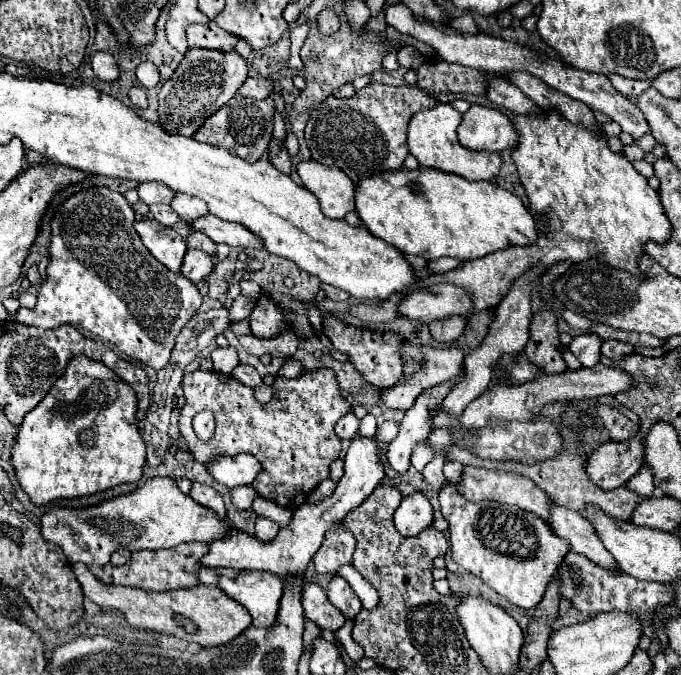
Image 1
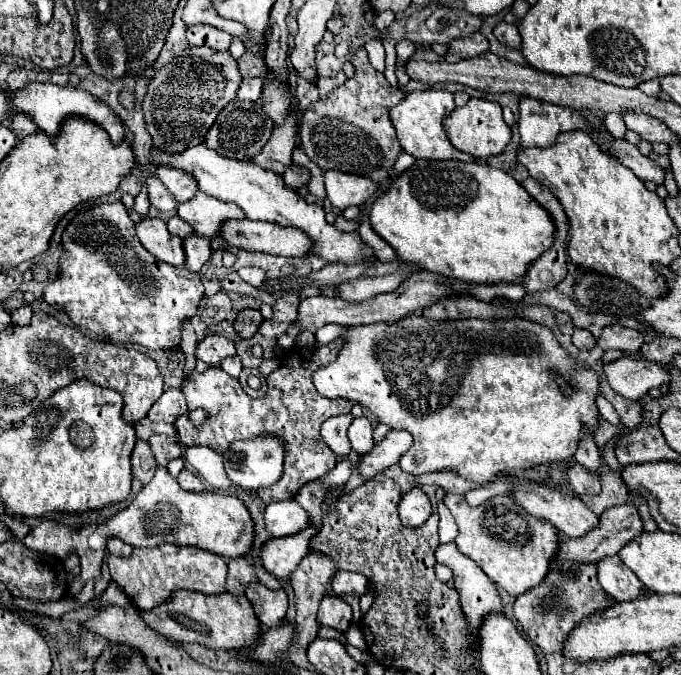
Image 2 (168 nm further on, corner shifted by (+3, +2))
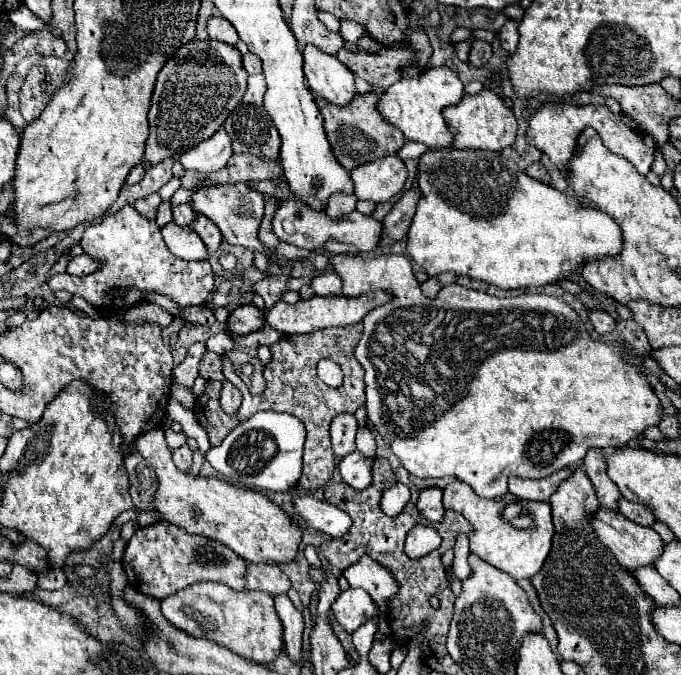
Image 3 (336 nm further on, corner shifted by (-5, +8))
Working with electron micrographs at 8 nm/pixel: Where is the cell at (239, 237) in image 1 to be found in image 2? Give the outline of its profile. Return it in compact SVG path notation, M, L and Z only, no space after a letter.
M249 219L225 221L221 225L221 239L229 247L281 257L303 257L311 249L311 241L301 229Z

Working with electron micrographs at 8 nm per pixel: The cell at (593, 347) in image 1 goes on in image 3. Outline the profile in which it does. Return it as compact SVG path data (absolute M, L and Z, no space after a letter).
M589 311L589 319L599 335L609 335L617 325L617 321L607 311Z

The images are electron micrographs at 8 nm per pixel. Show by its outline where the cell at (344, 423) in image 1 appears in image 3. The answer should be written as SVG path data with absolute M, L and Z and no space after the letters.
M341 413L333 419L331 447L339 459L355 451L355 433L357 433L357 421L351 413Z

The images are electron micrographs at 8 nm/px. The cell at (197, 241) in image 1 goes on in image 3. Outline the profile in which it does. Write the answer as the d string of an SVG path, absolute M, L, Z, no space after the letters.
M189 203L173 207L173 221L177 225L189 225L193 219L195 219L195 213L193 213L193 209L191 209Z

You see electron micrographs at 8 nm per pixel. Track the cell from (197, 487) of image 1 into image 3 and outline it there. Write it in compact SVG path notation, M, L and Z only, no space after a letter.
M181 445L179 449L173 451L173 463L181 469L181 471L187 471L191 467L191 457L193 457L193 451L189 445Z

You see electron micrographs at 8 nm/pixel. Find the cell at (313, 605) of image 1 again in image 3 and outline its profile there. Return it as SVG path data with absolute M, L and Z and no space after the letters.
M351 587L337 597L337 601L331 605L331 609L333 609L337 623L349 633L359 629L365 621L375 619L379 613L377 605L371 603L367 591L351 589Z

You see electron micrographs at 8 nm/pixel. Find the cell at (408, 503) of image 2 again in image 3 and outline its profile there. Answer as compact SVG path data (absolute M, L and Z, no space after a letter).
M429 487L429 489L423 489L419 493L419 501L417 501L417 509L419 513L429 519L429 521L441 521L443 515L445 515L445 507L441 503L441 497L443 497L443 491L439 487Z

